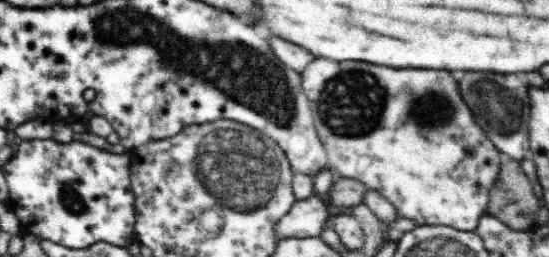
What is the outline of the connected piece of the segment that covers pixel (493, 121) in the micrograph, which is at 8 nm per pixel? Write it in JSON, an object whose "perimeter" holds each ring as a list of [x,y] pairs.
{"perimeter":[[[465,73],[459,81],[459,91],[475,113],[475,121],[488,134],[499,152],[513,160],[523,161],[532,156],[528,133],[529,85],[519,75],[495,75],[495,73]]]}

